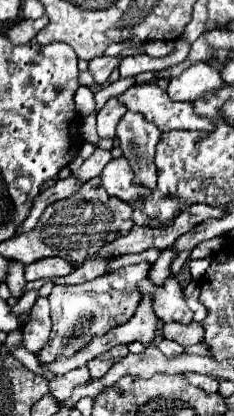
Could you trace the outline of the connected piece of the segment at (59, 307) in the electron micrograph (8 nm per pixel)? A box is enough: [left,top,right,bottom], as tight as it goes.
[38,262,150,360]

